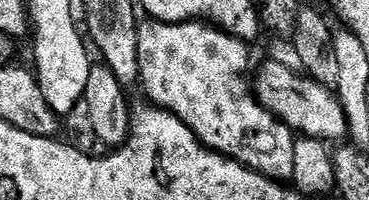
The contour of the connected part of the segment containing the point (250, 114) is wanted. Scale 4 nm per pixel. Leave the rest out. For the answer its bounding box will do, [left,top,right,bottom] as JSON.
[136,18,296,182]

